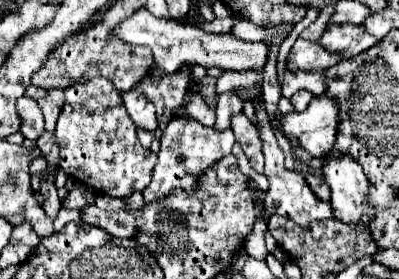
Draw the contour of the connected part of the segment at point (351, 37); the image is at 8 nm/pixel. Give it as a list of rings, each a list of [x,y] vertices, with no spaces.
[[[340,24],[340,26],[328,26],[324,36],[320,38],[320,46],[328,52],[338,52],[344,58],[352,58],[368,48],[372,48],[380,38],[368,34],[364,26],[352,26],[352,24]]]

